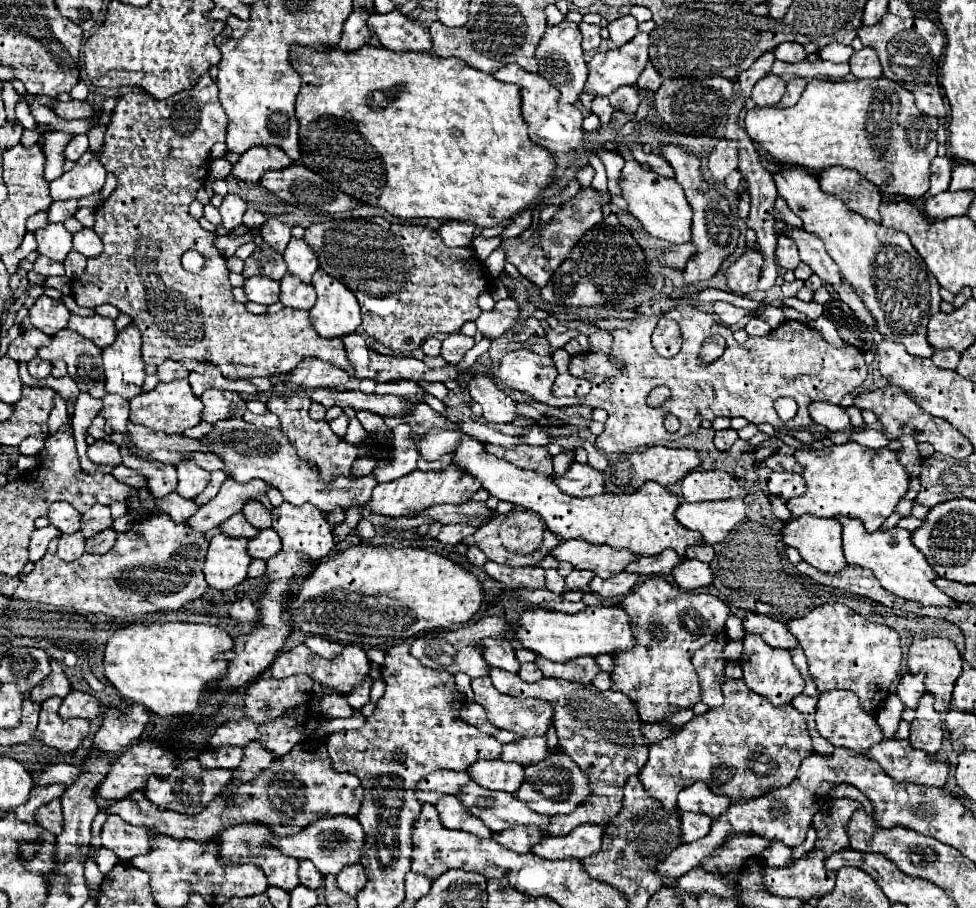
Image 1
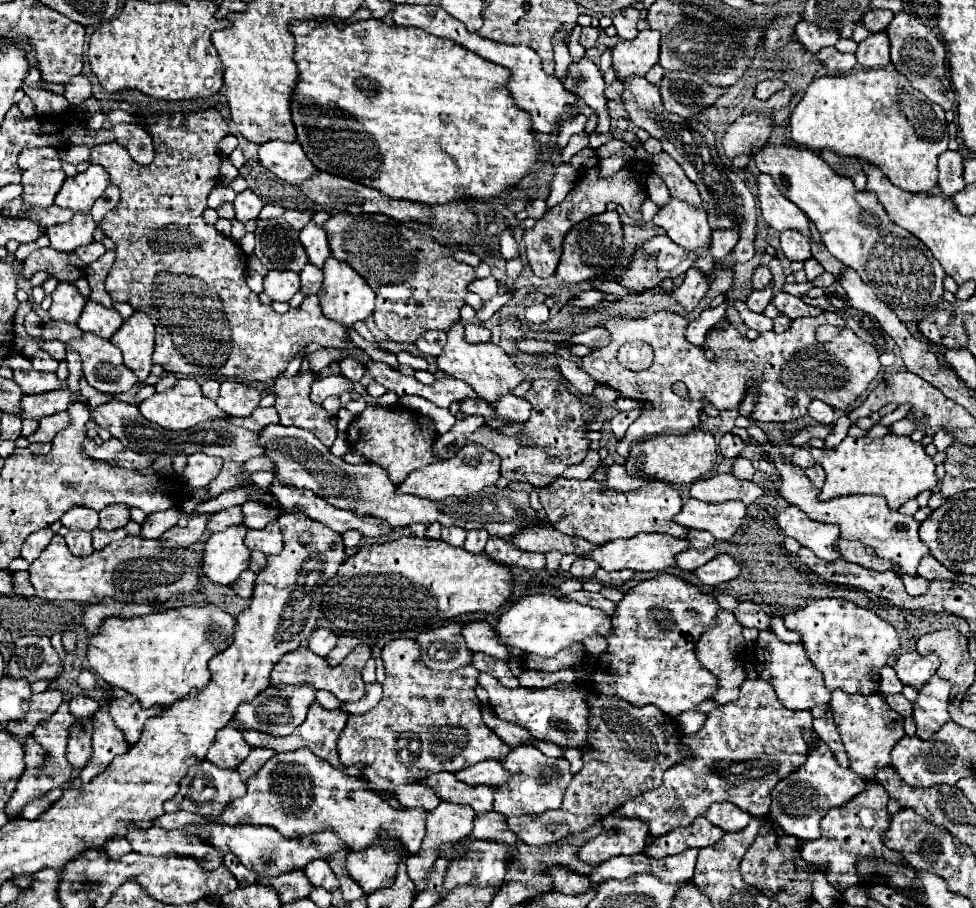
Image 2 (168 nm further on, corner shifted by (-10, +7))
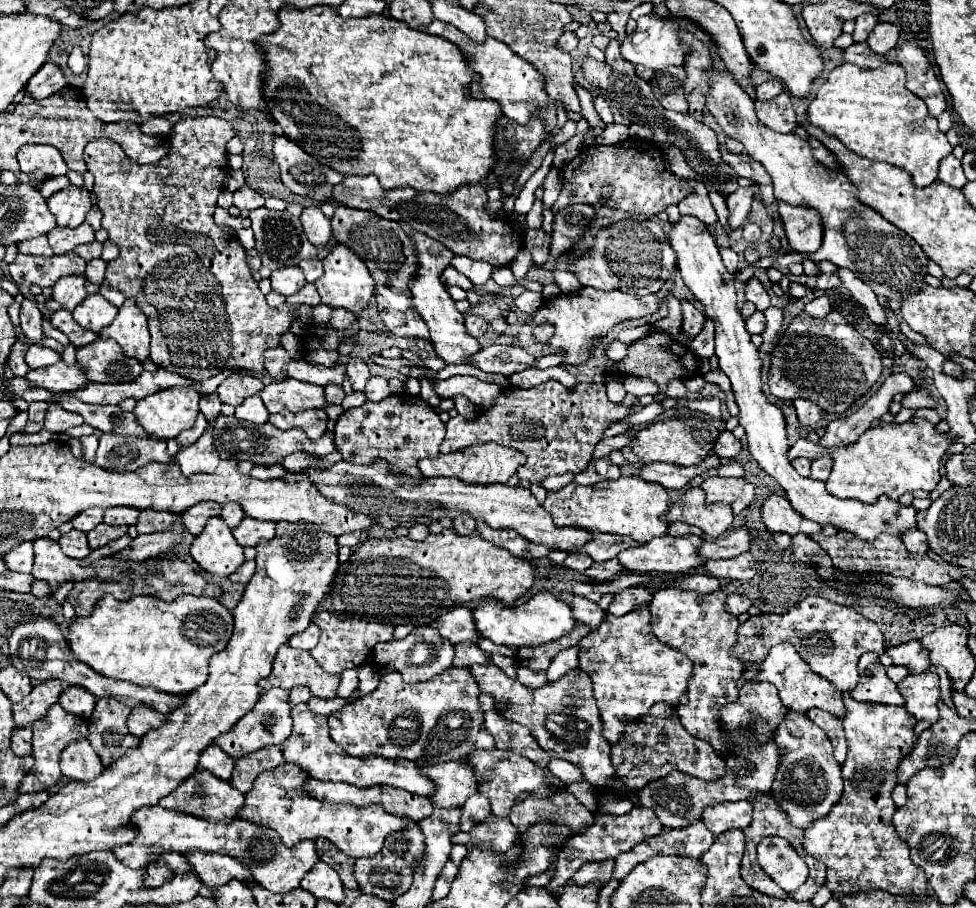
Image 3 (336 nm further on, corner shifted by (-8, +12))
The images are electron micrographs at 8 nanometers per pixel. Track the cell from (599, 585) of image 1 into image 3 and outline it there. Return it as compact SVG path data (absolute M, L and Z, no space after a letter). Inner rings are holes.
M608 560L608 562L594 562L590 566L590 570L586 570L584 574L594 580L594 582L610 582L614 576L618 576L622 572L622 566L618 560Z

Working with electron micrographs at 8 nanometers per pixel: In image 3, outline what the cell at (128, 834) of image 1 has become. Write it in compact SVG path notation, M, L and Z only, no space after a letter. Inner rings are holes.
M200 852L186 854L186 858L196 868L198 876L208 888L222 886L230 878L238 878L248 886L254 884L254 876L250 876L250 870L246 870L246 866L238 862L238 858L230 858L222 854L200 854Z

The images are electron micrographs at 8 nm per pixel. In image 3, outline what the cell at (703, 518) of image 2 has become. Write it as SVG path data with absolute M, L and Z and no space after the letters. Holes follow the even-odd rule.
M700 488L686 490L666 512L666 522L686 522L698 526L704 534L718 538L732 524L732 510L726 504L706 504L706 492Z

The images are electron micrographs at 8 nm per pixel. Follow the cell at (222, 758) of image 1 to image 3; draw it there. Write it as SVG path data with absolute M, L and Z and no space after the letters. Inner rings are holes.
M208 746L200 756L198 770L208 770L220 780L230 780L230 774L234 770L234 760L226 754L222 754L222 750L218 746Z

